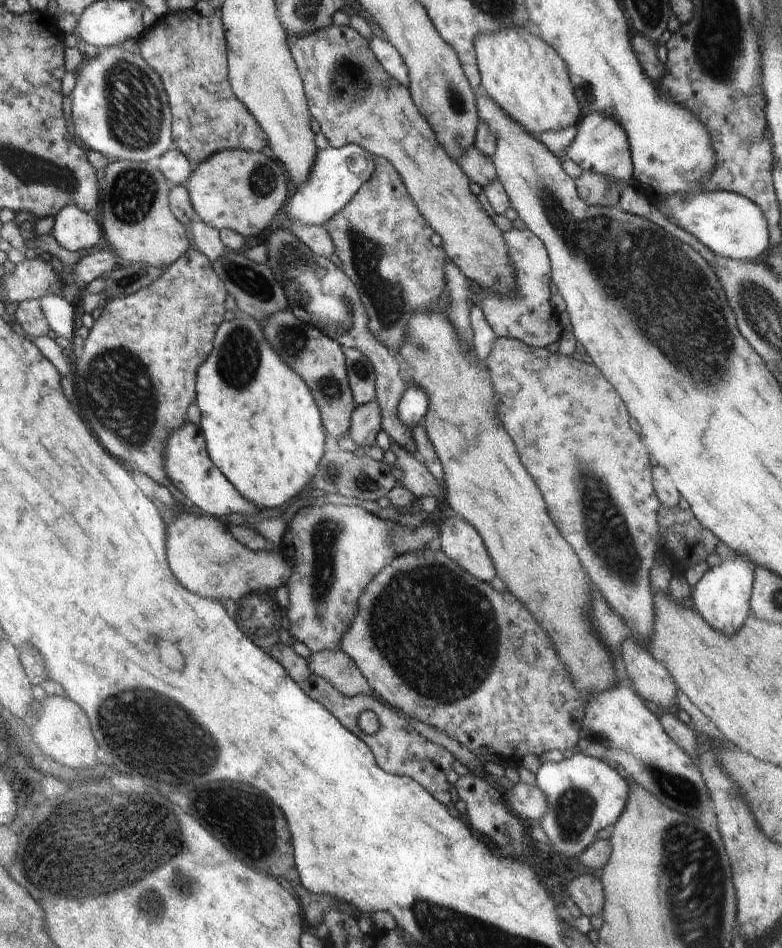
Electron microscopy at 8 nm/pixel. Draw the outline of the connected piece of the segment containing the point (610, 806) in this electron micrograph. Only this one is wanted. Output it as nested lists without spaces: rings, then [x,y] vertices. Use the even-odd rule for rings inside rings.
[[[578,751],[566,754],[560,763],[543,761],[535,773],[535,784],[544,793],[547,811],[537,825],[549,838],[550,854],[570,859],[596,840],[598,830],[611,829],[624,810],[629,784],[614,766],[583,755]]]

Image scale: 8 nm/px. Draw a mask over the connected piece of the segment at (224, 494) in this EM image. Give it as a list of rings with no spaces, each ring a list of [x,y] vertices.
[[[187,420],[179,431],[173,432],[167,438],[164,456],[168,478],[185,496],[188,504],[221,520],[226,520],[230,514],[252,515],[258,513],[257,506],[246,500],[210,460],[200,425],[195,425]]]

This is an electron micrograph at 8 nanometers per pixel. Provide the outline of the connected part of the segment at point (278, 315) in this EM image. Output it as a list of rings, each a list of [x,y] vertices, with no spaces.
[[[289,308],[272,313],[259,323],[264,338],[268,344],[272,344],[272,350],[280,356],[280,360],[284,360],[284,364],[292,368],[292,372],[296,372],[304,384],[308,384],[308,390],[316,400],[325,434],[338,441],[348,437],[351,414],[357,404],[349,385],[341,344],[320,332],[314,325],[296,318]]]

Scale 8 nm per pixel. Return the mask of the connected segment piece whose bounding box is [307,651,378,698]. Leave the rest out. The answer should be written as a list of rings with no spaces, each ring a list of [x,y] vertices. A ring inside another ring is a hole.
[[[343,651],[312,653],[307,658],[307,667],[312,674],[328,681],[344,696],[372,695],[378,698],[366,677]]]

